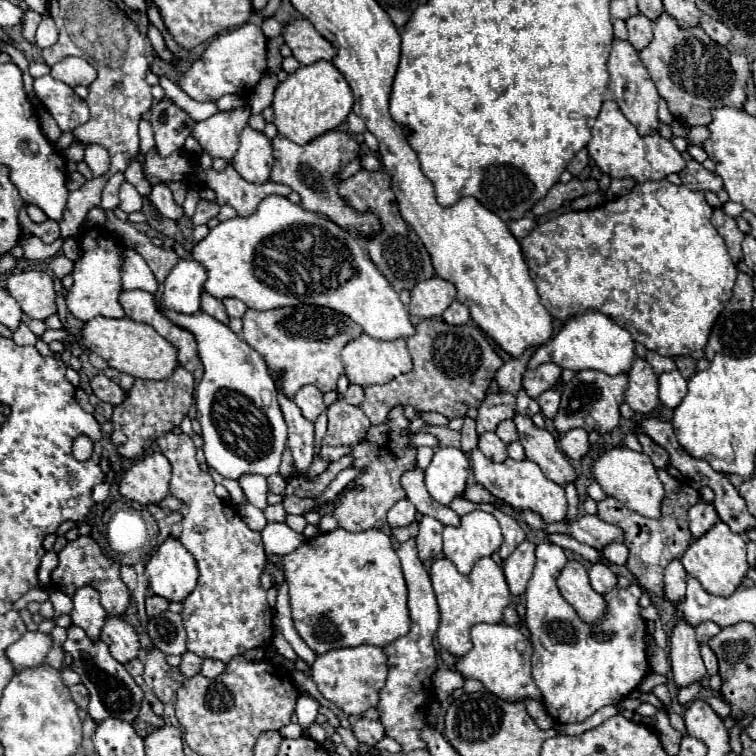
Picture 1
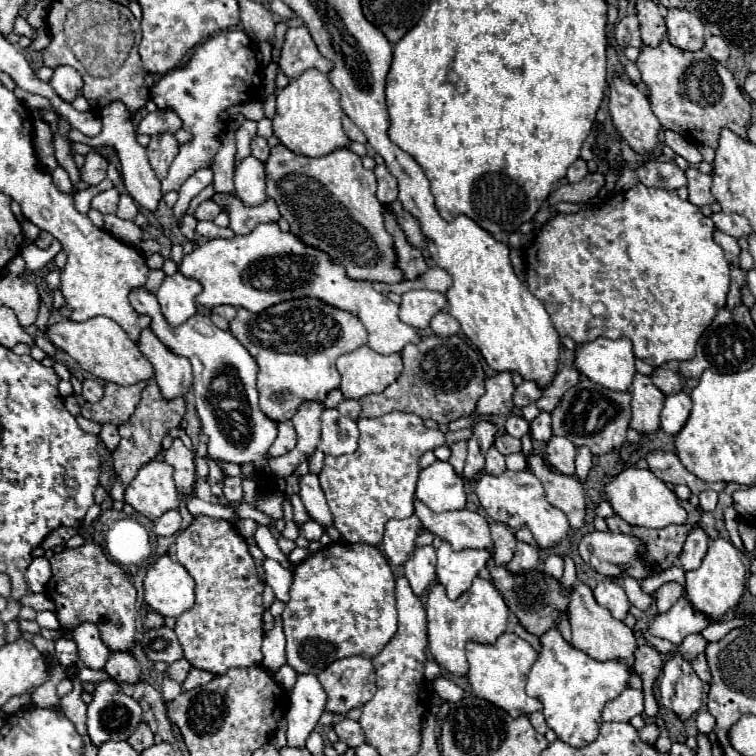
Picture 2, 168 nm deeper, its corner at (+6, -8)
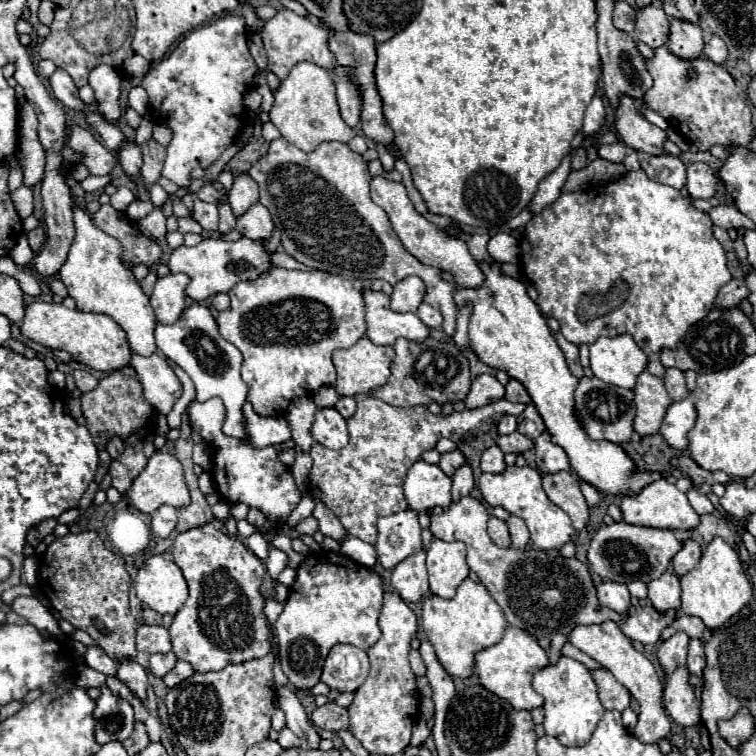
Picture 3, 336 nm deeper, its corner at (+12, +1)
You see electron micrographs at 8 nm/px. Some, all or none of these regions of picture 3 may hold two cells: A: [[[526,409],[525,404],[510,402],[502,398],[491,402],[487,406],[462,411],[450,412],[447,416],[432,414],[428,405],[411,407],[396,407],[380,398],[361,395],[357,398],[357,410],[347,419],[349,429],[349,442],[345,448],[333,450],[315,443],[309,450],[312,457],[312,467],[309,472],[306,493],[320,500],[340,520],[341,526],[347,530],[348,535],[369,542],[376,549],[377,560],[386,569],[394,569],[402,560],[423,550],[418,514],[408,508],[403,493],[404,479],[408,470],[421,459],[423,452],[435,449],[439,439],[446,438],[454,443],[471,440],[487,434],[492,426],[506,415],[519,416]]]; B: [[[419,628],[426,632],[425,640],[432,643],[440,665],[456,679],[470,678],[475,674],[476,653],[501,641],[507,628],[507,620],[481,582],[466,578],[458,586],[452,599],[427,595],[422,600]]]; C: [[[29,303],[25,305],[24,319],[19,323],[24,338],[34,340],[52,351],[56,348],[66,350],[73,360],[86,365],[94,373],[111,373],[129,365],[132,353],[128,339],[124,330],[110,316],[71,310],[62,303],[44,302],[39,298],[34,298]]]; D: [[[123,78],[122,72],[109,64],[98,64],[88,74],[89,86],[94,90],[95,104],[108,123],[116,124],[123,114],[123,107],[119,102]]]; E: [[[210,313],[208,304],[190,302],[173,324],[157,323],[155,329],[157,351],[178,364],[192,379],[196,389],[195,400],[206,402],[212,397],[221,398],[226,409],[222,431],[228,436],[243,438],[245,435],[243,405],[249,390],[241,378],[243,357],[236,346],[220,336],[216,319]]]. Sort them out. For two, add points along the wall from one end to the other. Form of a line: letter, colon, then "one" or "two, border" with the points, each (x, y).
A: two, border (407, 509), (383, 515), (377, 521), (376, 538), (373, 544)
B: one
C: one
D: one
E: one

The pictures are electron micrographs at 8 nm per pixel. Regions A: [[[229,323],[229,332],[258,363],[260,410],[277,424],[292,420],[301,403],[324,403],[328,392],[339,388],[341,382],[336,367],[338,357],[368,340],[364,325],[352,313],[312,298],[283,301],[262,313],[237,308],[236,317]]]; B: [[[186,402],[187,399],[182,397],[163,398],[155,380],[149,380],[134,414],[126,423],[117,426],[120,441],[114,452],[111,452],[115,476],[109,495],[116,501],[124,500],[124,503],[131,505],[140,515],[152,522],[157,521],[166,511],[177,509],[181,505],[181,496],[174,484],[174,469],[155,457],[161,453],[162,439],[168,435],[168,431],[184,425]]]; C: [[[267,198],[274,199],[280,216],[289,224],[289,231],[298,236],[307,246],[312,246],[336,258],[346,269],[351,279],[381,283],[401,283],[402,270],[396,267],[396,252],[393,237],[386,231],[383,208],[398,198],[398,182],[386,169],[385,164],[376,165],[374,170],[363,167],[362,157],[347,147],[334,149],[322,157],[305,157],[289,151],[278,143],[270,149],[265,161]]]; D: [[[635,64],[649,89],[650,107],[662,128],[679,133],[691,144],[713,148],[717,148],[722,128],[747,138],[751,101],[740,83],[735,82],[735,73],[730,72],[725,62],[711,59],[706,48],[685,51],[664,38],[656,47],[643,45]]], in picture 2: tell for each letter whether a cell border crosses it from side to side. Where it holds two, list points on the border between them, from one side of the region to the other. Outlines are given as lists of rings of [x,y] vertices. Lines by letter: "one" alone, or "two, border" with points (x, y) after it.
A: one
B: two, border (154, 459), (145, 462), (138, 469), (127, 485), (122, 497), (123, 499)
C: two, border (373, 170), (372, 172), (376, 180), (375, 196), (384, 206)
D: one

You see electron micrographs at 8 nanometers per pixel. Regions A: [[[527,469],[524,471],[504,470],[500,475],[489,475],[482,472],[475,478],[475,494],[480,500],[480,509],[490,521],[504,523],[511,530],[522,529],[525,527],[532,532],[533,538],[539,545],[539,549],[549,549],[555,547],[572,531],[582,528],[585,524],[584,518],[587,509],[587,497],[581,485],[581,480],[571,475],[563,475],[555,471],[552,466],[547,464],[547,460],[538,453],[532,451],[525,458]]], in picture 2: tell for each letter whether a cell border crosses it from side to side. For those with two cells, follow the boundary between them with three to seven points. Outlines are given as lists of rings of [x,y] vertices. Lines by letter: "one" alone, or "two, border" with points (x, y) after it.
A: two, border (526, 469), (541, 483), (546, 499), (565, 514), (572, 530)

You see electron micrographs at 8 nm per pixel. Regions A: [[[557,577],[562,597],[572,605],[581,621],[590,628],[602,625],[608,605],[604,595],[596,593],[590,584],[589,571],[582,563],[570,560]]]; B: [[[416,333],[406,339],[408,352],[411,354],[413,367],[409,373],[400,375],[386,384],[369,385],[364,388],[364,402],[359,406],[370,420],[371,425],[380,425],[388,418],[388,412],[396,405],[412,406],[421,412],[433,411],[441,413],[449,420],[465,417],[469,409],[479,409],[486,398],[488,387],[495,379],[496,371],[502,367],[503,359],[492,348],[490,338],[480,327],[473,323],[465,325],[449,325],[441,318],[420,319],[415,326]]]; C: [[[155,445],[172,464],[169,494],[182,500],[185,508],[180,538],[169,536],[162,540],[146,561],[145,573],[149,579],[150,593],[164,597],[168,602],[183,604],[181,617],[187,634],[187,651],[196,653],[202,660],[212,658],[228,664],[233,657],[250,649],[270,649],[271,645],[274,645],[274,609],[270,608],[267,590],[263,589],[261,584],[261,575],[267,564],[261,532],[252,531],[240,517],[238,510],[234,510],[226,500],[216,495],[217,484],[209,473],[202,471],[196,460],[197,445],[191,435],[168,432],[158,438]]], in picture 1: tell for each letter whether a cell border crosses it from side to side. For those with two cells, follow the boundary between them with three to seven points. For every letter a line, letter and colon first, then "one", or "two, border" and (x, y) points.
A: one
B: one
C: two, border (179, 539), (179, 542), (195, 560), (198, 569), (195, 587), (187, 595), (183, 603)

